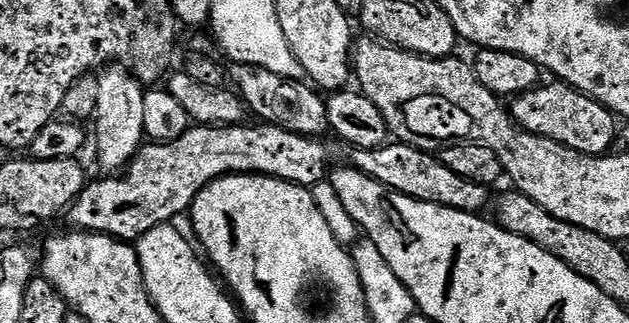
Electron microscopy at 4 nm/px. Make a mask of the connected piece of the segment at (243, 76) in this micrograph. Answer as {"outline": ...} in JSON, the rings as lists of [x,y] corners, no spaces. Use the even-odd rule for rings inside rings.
{"outline":[[[254,64],[237,65],[232,78],[236,91],[252,109],[259,121],[275,124],[302,136],[317,137],[326,121],[326,100],[309,83],[298,78],[287,78]]]}

